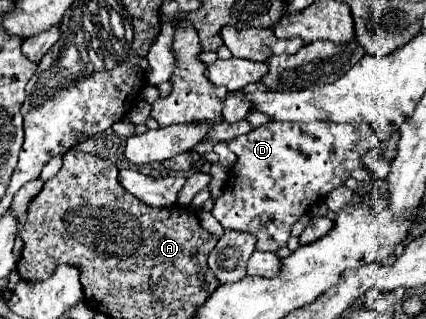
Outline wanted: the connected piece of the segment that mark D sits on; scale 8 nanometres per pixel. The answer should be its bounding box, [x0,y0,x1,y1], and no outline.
[211,122,379,252]

